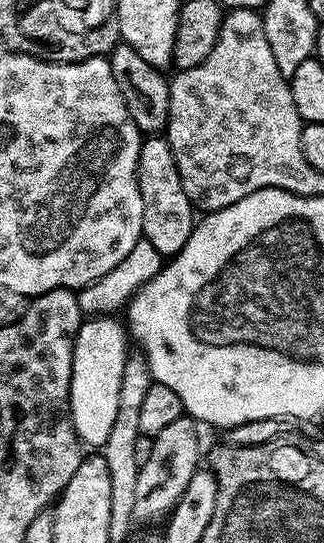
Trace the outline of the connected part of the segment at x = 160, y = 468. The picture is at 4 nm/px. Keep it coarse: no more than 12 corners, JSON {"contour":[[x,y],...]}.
{"contour":[[199,423],[153,437],[138,468],[135,523],[160,522],[200,469]]}

